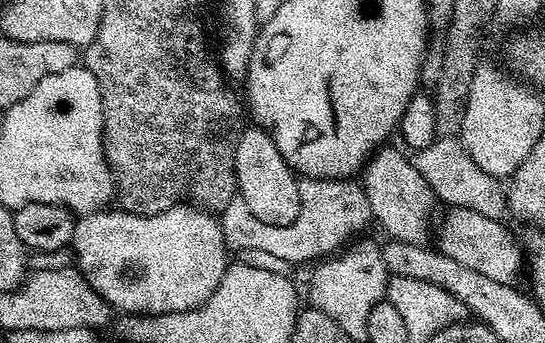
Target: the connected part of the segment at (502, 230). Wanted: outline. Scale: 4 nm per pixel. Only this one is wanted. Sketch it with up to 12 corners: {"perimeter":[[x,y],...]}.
{"perimeter":[[449,207],[436,250],[516,284],[527,259],[501,219]]}

